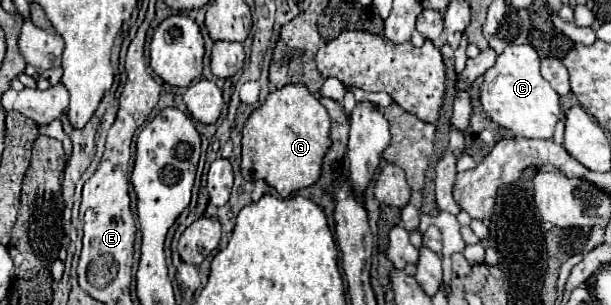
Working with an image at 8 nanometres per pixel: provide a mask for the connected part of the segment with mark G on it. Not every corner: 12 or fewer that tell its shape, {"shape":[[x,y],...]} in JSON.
{"shape":[[306,86],[272,90],[242,130],[242,176],[312,186],[330,116]]}

